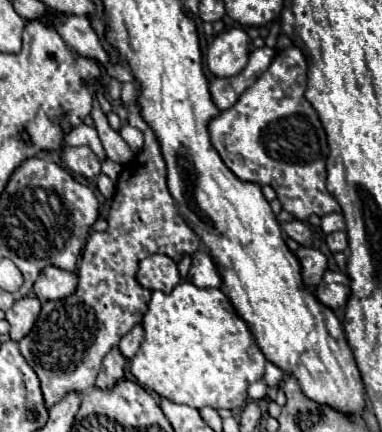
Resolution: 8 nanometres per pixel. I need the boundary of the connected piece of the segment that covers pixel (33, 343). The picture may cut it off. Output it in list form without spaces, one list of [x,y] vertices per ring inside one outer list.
[[[137,81],[121,85],[121,101],[129,111],[129,125],[145,135],[143,149],[123,167],[117,179],[107,231],[91,233],[85,243],[81,267],[77,271],[77,291],[61,301],[45,301],[33,329],[19,341],[21,355],[41,381],[47,407],[61,401],[73,389],[85,393],[93,387],[103,357],[119,345],[119,339],[127,335],[131,327],[141,323],[151,297],[151,291],[143,289],[135,279],[141,255],[163,253],[178,263],[184,254],[193,255],[201,245],[199,235],[195,235],[179,215],[167,189],[165,159],[153,129],[141,115]]]

